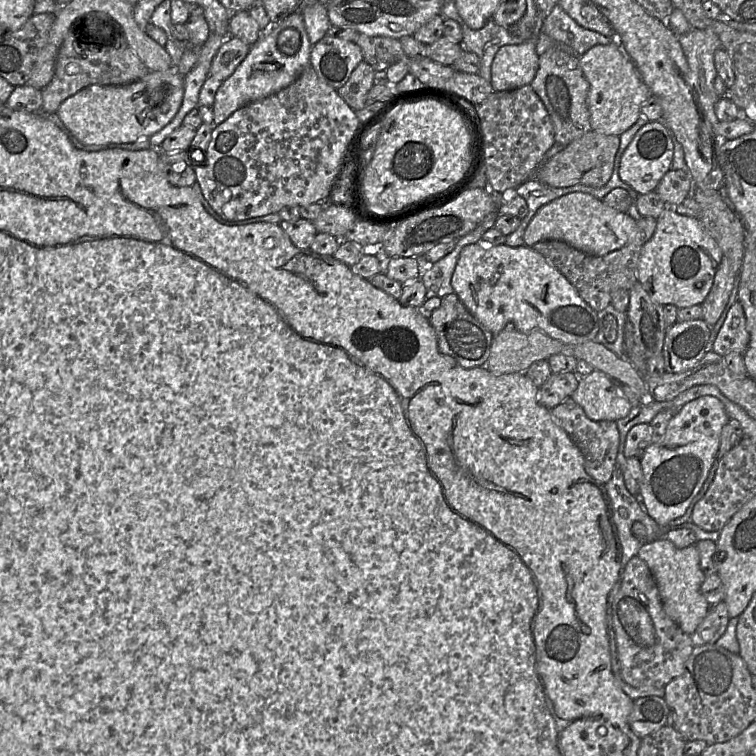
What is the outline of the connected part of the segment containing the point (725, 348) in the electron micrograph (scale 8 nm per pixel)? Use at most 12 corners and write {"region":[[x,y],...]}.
{"region":[[729,308],[713,341],[722,357],[743,355],[749,339],[744,309]]}

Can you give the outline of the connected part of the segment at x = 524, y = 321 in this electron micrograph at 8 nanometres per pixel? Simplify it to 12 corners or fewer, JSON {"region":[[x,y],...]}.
{"region":[[466,245],[451,285],[493,335],[594,341],[597,312],[525,245]]}

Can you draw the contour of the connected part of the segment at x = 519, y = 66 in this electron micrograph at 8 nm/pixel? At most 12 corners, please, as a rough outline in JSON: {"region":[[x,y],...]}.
{"region":[[534,41],[502,46],[491,68],[495,92],[530,85]]}

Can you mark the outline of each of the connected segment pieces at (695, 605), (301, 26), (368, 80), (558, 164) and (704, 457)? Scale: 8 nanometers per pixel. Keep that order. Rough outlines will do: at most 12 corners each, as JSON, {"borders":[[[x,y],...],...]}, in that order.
{"borders":[[[666,537],[637,556],[666,614],[691,635],[711,608],[696,544]],[[302,11],[271,23],[221,82],[213,125],[310,65]],[[363,60],[337,93],[354,111],[366,106],[375,71]],[[590,130],[534,178],[552,188],[600,188],[619,136]],[[686,403],[642,455],[639,500],[660,526],[687,511],[729,417]]]}

